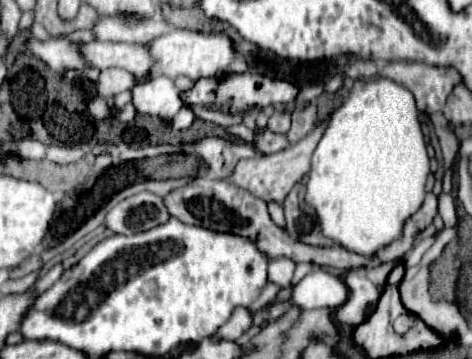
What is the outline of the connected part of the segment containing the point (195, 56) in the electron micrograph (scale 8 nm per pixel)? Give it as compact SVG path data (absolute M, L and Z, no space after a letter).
M172 29L170 33L156 37L150 45L150 53L156 59L154 73L166 75L170 79L176 79L180 75L198 79L198 77L214 77L218 71L226 69L238 53L234 53L234 41L226 37L226 33L202 33L202 31L190 31L190 29Z

